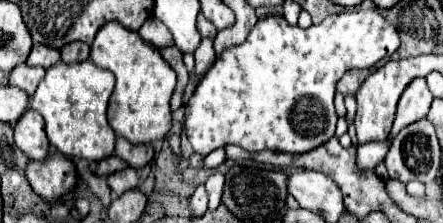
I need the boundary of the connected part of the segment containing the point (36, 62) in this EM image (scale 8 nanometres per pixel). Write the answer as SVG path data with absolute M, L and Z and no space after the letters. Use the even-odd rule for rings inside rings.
M34 44L32 52L26 60L26 64L30 66L42 66L42 68L50 68L54 64L60 62L60 50L50 48L50 46L42 46L42 44Z

